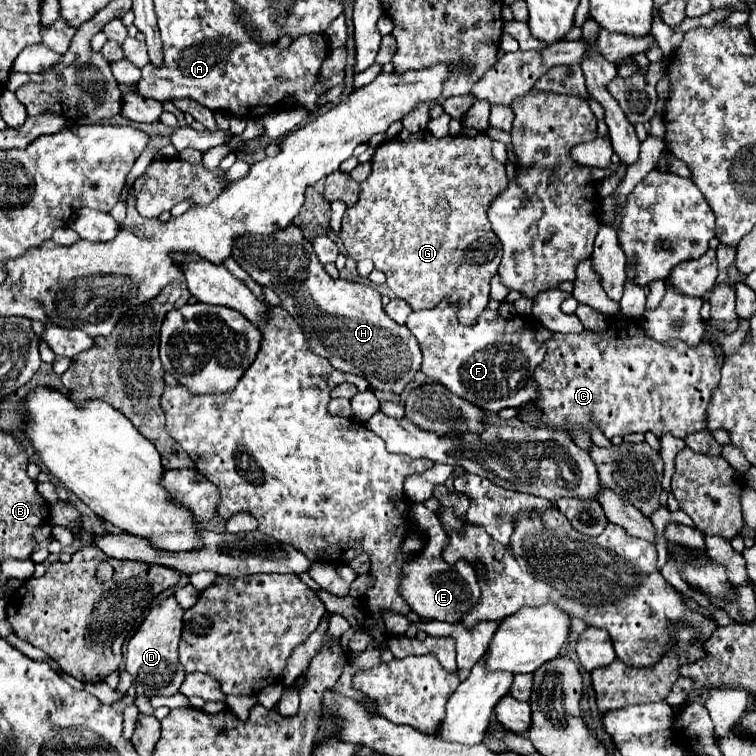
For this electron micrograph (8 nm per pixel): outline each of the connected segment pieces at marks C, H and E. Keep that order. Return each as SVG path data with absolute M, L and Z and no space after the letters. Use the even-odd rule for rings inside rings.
M614 321L604 335L596 335L592 331L582 331L578 335L554 333L546 345L546 357L538 365L534 379L540 389L536 405L542 411L542 421L548 427L570 431L572 427L584 425L594 429L594 419L606 437L652 431L656 437L672 433L680 439L694 431L706 429L706 409L712 401L712 389L720 383L722 367L722 359L714 355L710 345L700 343L696 347L688 347L678 339L660 345L646 337L644 331L632 321Z
M298 225L268 237L246 233L232 245L232 257L258 285L268 285L280 297L282 307L304 329L310 349L326 357L334 369L360 375L372 389L388 393L402 393L420 369L422 353L416 339L384 313L380 293L364 283L332 279Z
M414 503L410 517L420 519L420 529L424 529L426 535L432 535L432 539L428 541L426 549L416 555L416 561L408 561L408 565L404 565L404 581L400 581L400 595L404 595L404 601L408 601L410 609L424 619L458 623L460 617L468 613L480 599L480 587L476 581L476 573L472 565L466 561L448 565L442 559L440 553L448 545L448 535L444 533L434 511L428 511L422 503Z

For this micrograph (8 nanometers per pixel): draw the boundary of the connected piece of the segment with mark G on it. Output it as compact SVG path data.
M402 131L396 139L392 141L384 141L372 161L372 173L370 177L360 183L360 199L354 207L346 209L344 217L342 217L342 233L340 233L340 239L348 251L348 255L354 259L354 261L362 261L362 259L372 259L374 261L374 267L380 269L384 275L386 275L386 285L396 293L398 299L404 299L414 311L420 311L420 309L432 309L436 307L442 299L448 299L448 301L456 301L460 303L460 321L462 323L474 323L476 317L482 313L482 309L488 305L488 297L490 297L490 279L496 275L498 271L498 265L500 265L500 257L502 257L502 245L500 245L500 239L496 237L496 233L492 231L490 227L490 221L486 217L486 209L488 205L492 203L492 199L502 191L506 189L508 185L508 177L506 177L506 171L504 171L504 165L498 163L494 157L492 157L492 141L486 133L480 133L476 137L466 137L466 135L448 135L448 137L434 137L430 131L418 131L418 133L408 133L408 131Z

